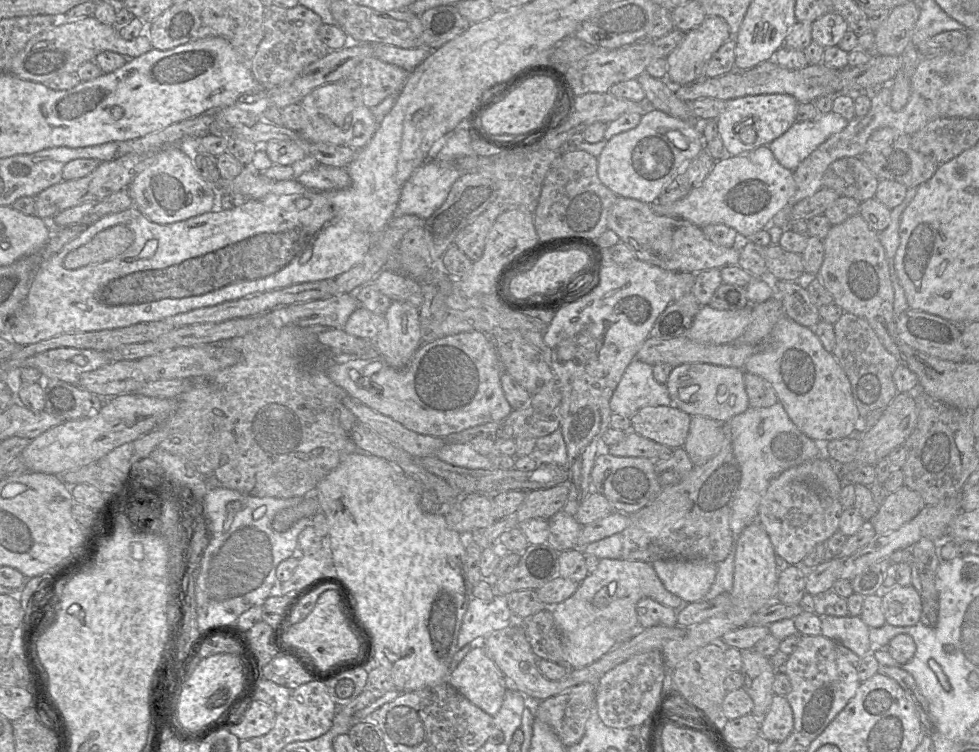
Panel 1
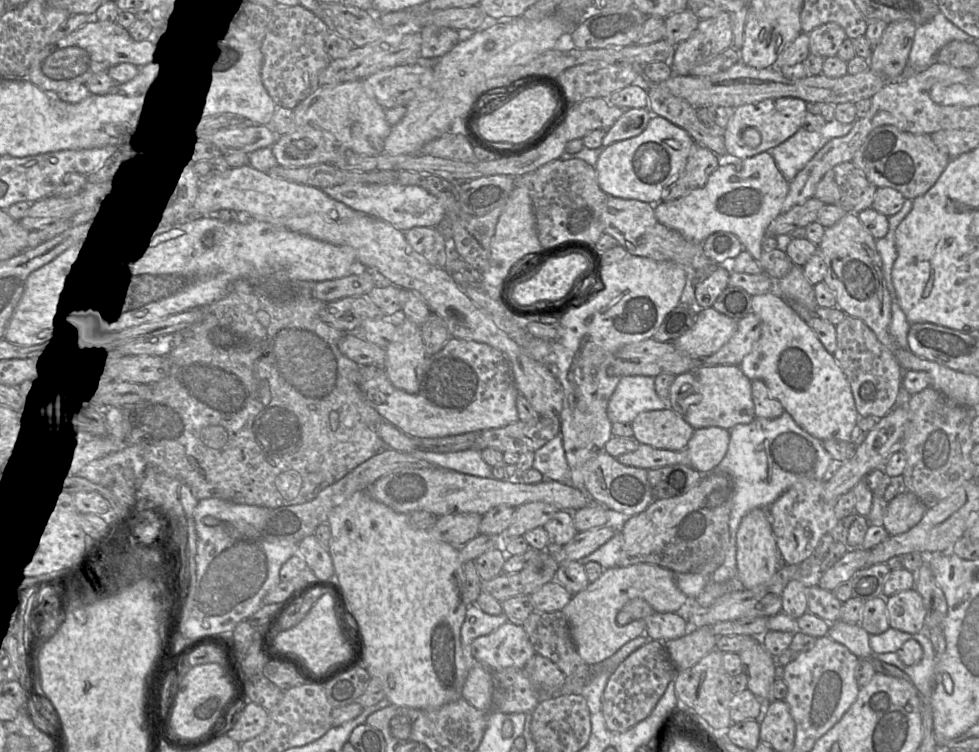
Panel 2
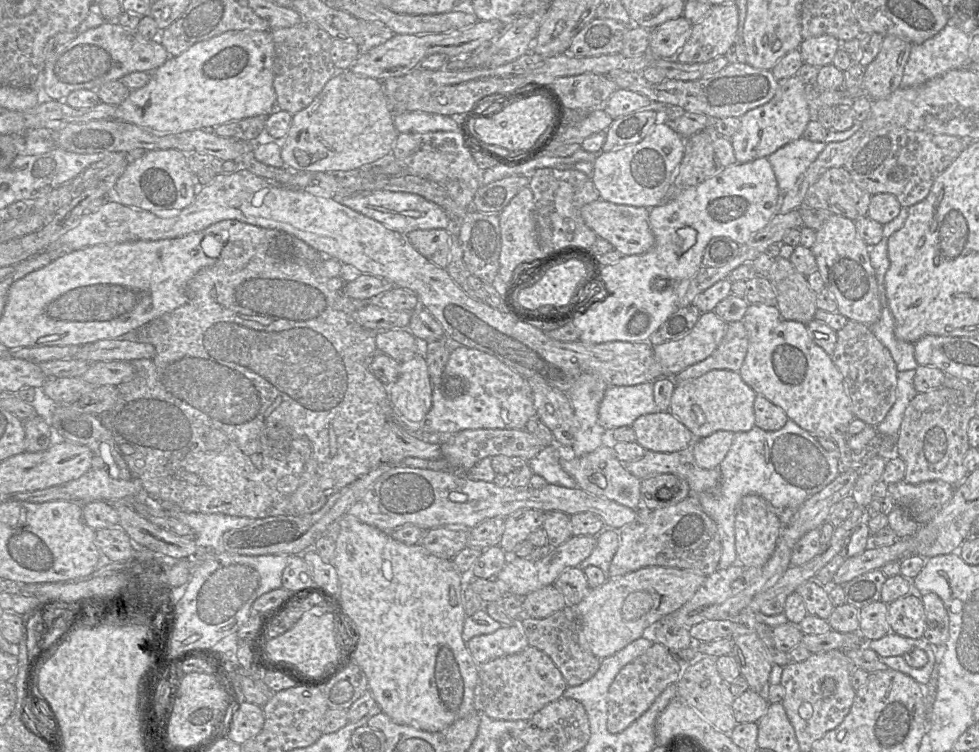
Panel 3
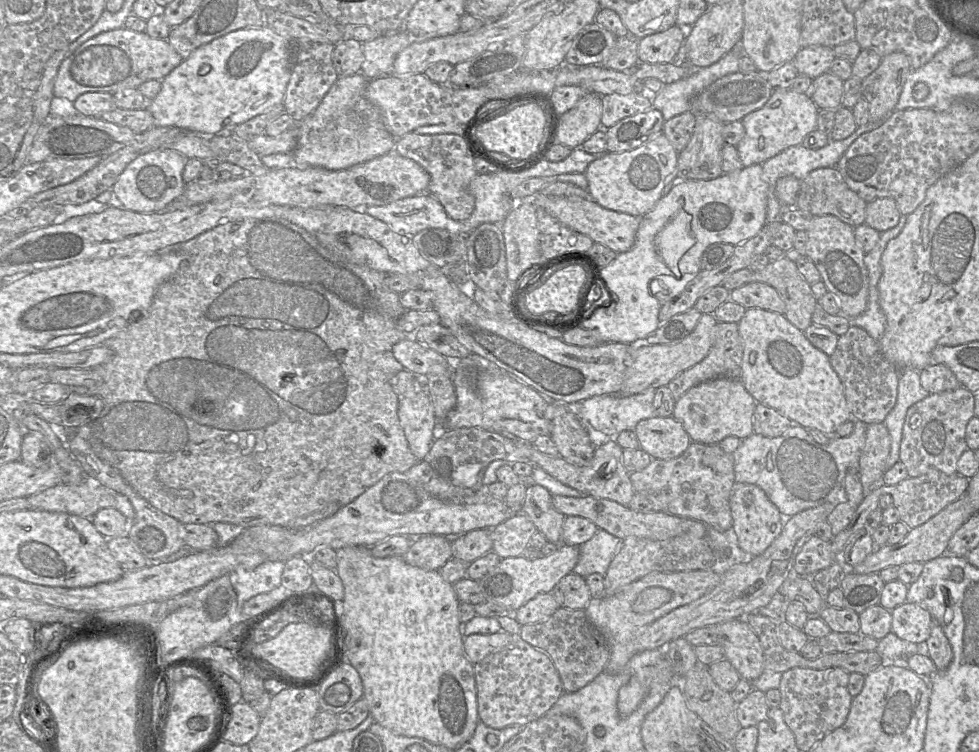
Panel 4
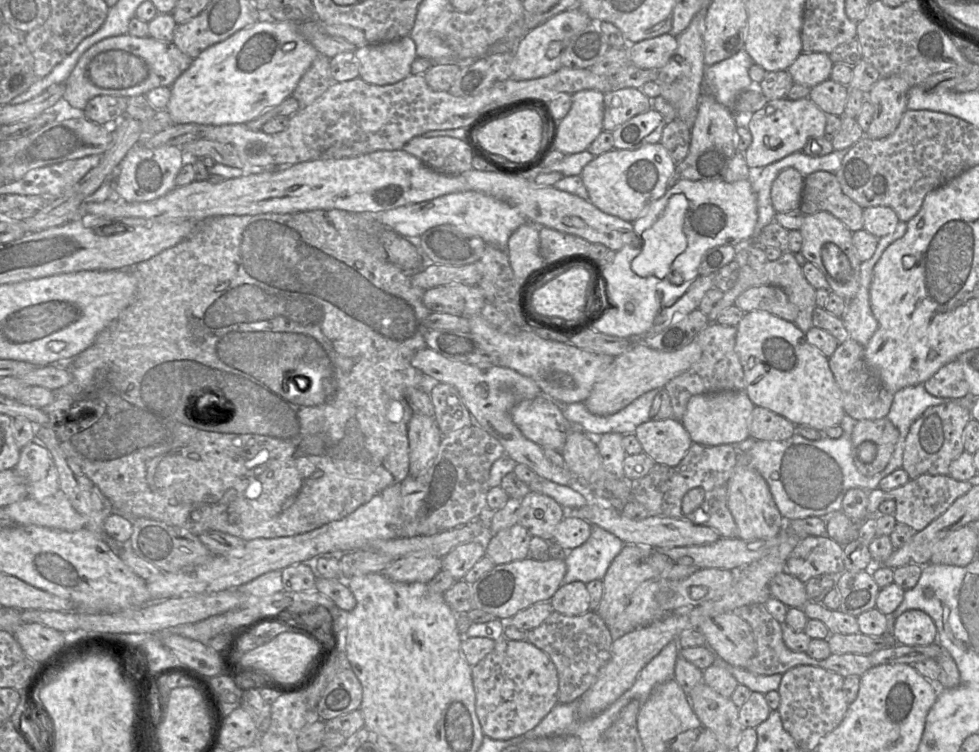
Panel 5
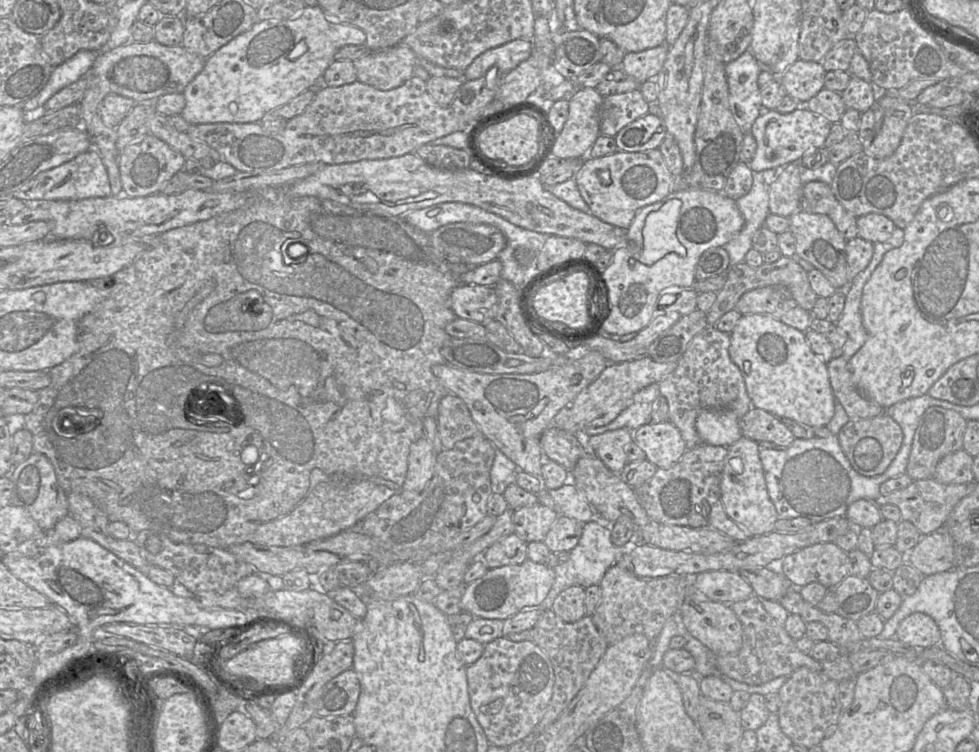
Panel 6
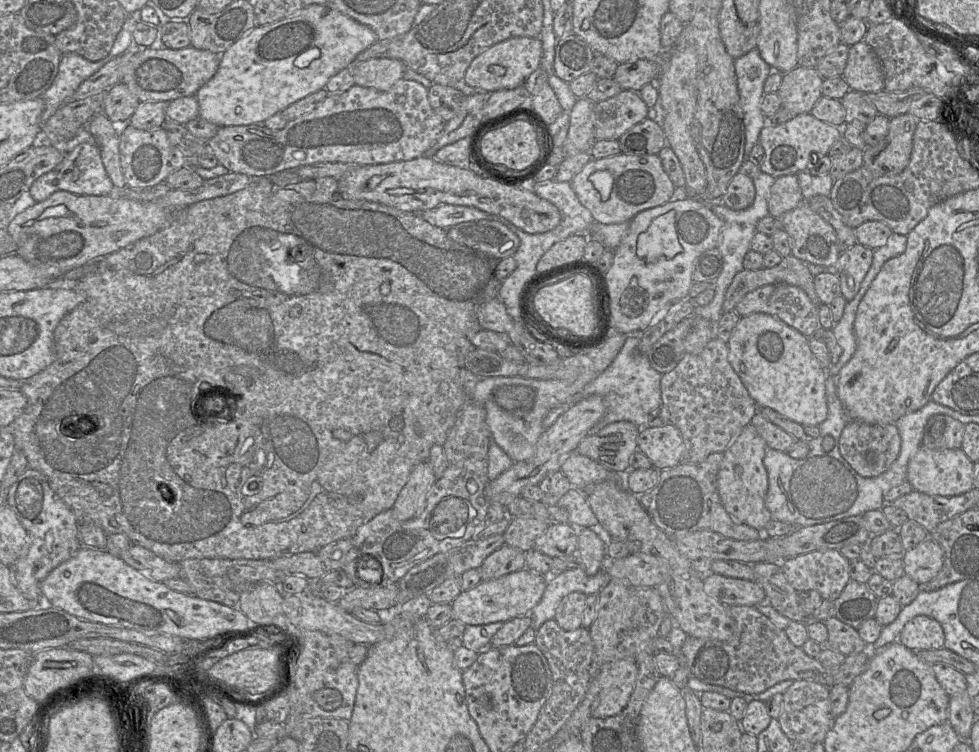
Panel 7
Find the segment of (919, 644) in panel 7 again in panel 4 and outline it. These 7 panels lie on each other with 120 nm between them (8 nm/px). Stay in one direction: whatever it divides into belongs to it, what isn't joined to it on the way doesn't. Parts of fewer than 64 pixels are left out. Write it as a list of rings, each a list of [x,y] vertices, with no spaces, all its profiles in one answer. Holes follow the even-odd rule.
[[[905,602],[891,610],[891,631],[902,640],[924,644],[932,629],[931,614],[915,603]]]

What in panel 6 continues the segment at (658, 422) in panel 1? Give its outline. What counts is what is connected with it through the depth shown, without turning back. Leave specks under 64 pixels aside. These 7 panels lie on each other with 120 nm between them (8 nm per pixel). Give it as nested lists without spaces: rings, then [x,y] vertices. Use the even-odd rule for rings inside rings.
[[[669,420],[642,425],[633,432],[633,439],[657,468],[671,468],[687,451],[679,429]]]

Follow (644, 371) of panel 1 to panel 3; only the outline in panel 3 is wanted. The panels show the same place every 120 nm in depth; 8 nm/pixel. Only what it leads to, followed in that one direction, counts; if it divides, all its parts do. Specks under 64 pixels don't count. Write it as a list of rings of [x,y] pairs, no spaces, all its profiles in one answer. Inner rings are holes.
[[[653,382],[633,386],[608,386],[600,403],[600,424],[613,431],[622,426],[632,426],[640,416],[659,412],[654,401]]]

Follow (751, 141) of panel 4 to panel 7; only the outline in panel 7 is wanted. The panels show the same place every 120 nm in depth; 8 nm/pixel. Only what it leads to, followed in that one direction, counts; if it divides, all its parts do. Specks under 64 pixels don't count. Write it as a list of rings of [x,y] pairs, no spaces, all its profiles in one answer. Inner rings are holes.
[[[811,113],[795,115],[787,122],[771,126],[766,124],[759,136],[764,159],[759,169],[773,177],[798,174],[805,171],[813,158],[828,154],[831,146],[842,136],[842,129],[815,118]]]

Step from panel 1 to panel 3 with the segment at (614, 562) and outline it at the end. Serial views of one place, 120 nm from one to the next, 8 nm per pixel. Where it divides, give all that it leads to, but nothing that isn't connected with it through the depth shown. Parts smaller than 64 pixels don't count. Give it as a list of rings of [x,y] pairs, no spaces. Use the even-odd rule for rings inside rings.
[[[647,566],[628,574],[607,578],[601,586],[590,589],[573,610],[579,622],[579,643],[599,659],[610,657],[631,642],[647,635],[663,617],[673,613],[689,601],[703,585],[707,576],[690,569]],[[636,591],[646,591],[653,598],[653,606],[637,620],[627,621],[622,617],[626,597]]]

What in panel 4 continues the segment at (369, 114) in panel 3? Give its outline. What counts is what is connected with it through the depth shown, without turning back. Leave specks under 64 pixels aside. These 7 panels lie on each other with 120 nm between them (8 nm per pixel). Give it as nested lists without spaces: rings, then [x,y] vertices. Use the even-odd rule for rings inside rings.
[[[361,72],[338,77],[319,105],[297,123],[293,166],[343,170],[394,150],[397,139],[387,130],[379,108],[364,96],[369,81]]]

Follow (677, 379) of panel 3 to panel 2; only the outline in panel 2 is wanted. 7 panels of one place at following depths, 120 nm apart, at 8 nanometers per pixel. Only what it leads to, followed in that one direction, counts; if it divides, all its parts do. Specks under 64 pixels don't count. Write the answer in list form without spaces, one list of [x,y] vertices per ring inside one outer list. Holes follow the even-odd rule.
[[[751,311],[738,321],[737,331],[732,338],[713,355],[702,360],[702,366],[739,366],[759,340],[761,331],[761,319]]]

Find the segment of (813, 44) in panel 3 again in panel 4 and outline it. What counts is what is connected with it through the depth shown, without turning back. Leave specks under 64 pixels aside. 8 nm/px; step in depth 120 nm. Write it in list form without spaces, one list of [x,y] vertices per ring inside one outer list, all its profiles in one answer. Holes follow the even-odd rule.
[[[813,45],[799,50],[793,63],[799,74],[811,79],[830,71],[835,59],[834,50],[831,47]]]

